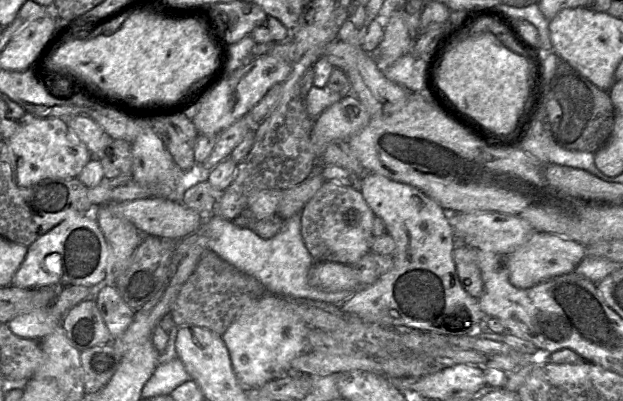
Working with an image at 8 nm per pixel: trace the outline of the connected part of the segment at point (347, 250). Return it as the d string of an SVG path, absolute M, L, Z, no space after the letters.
M327 181L304 206L300 215L302 237L315 261L352 265L371 251L375 214L359 190Z

